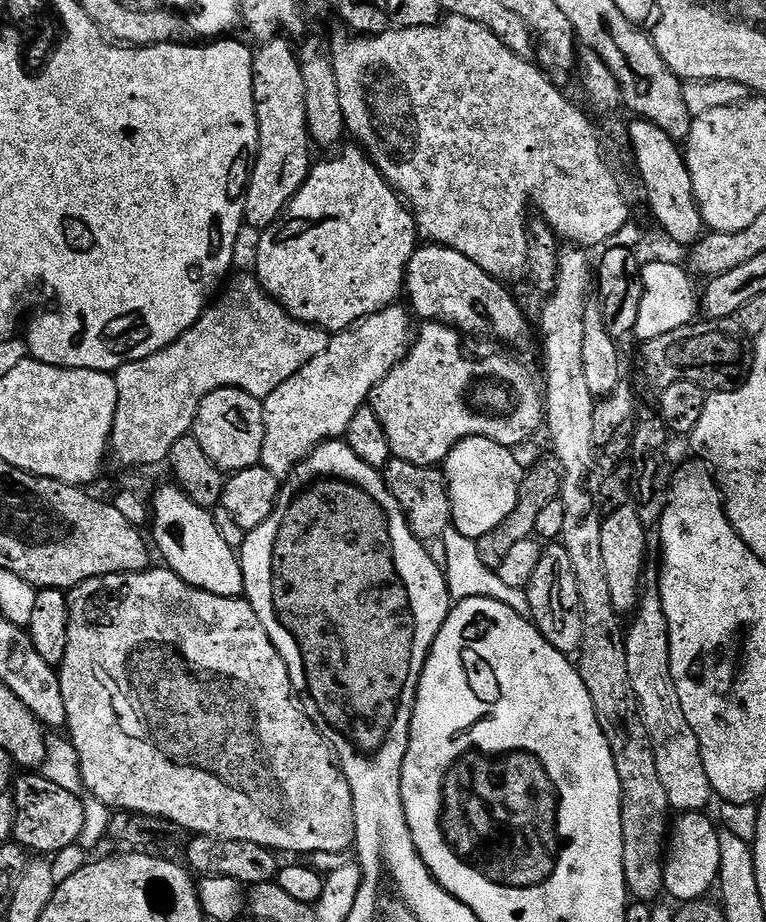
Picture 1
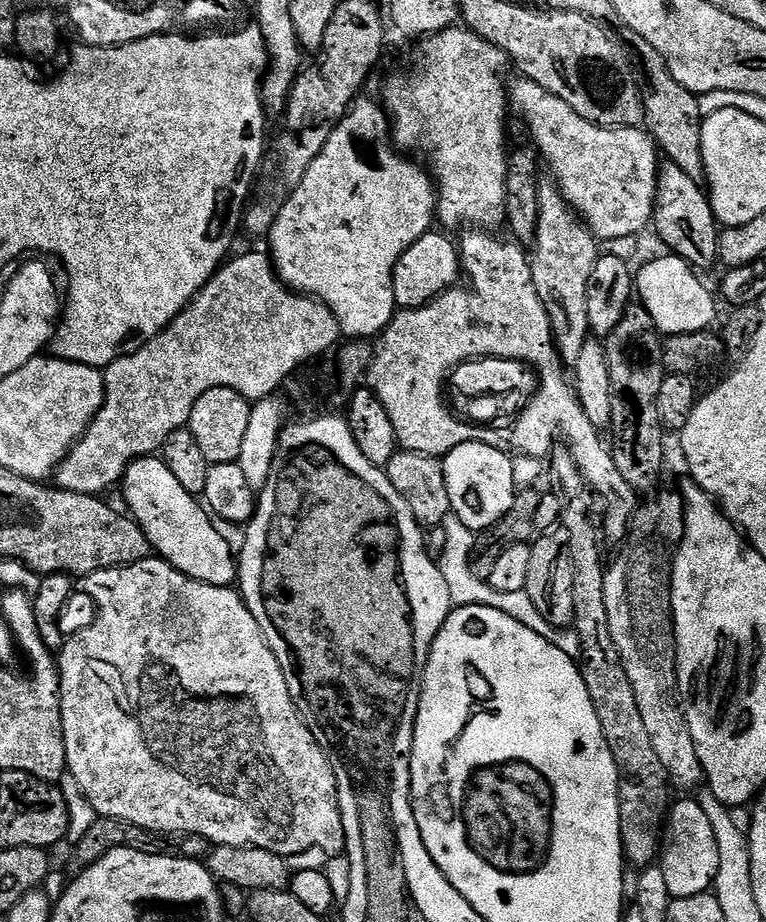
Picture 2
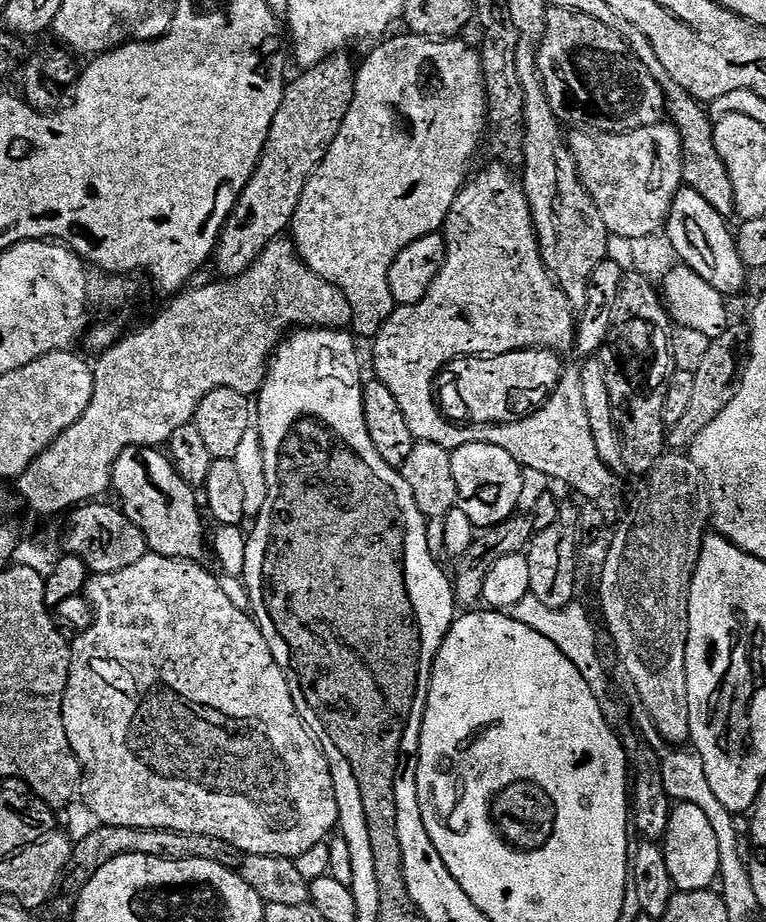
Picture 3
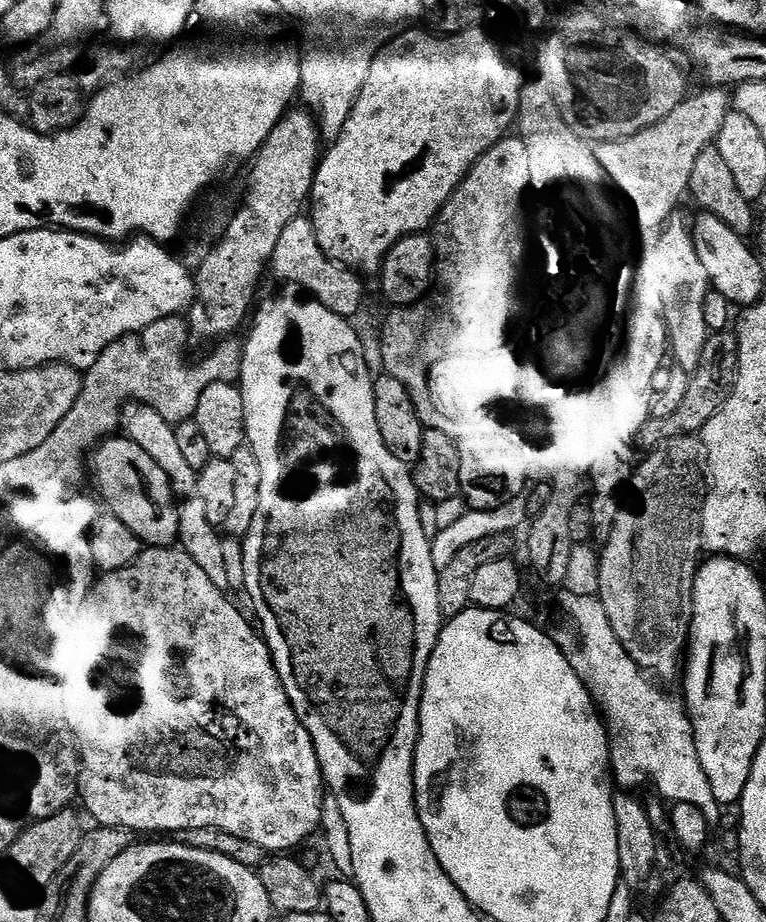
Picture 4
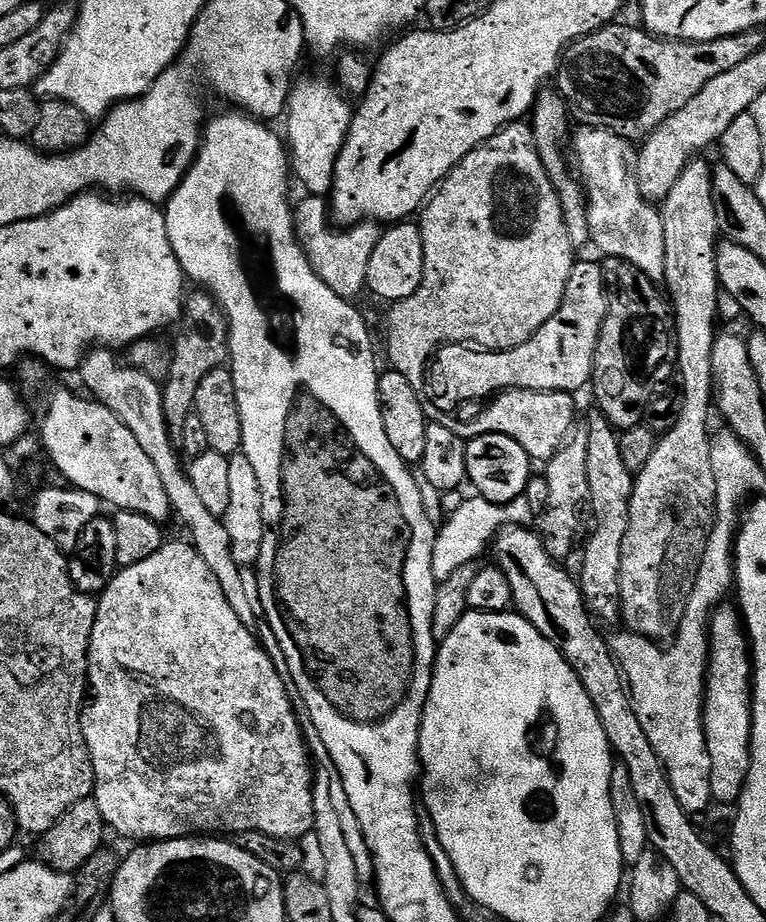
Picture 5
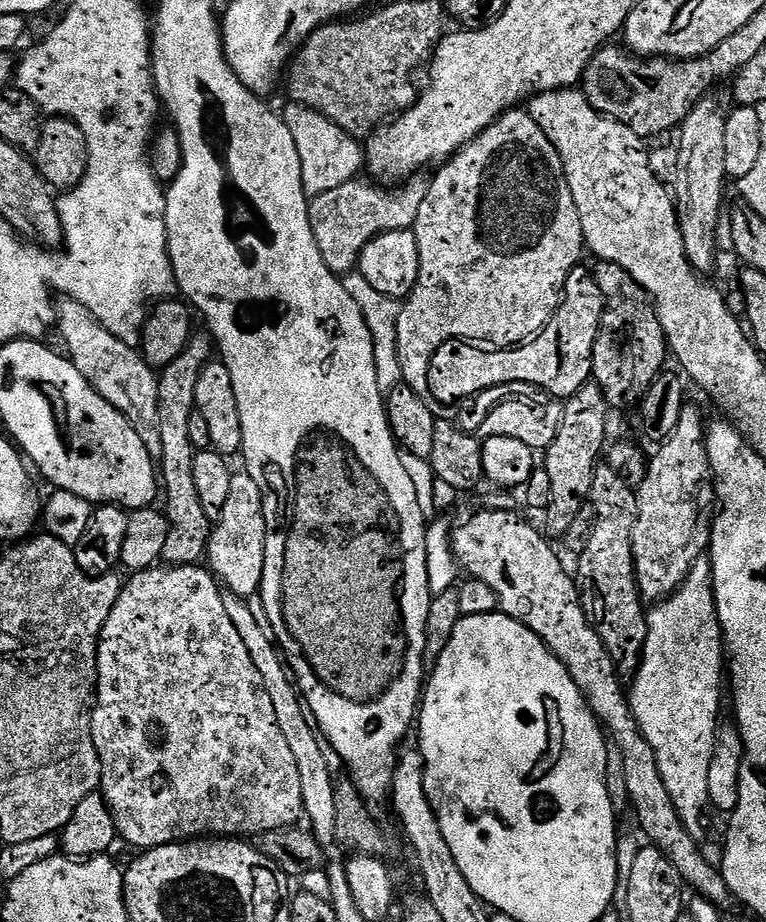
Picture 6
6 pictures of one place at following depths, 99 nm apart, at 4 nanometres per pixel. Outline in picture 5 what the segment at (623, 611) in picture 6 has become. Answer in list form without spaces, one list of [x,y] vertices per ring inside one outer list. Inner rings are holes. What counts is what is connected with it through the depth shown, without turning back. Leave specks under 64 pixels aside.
[[[592,410],[588,416],[586,425],[588,442],[586,444],[586,474],[590,478],[588,487],[588,500],[592,512],[596,515],[596,529],[592,532],[592,537],[588,540],[588,545],[584,548],[584,565],[578,572],[578,583],[580,593],[584,599],[584,604],[588,607],[589,613],[597,621],[621,619],[620,614],[620,562],[622,560],[622,538],[626,538],[626,530],[630,522],[630,498],[632,497],[632,485],[634,483],[633,473],[626,470],[626,465],[622,463],[622,450],[620,449],[620,437],[617,429],[598,410]]]

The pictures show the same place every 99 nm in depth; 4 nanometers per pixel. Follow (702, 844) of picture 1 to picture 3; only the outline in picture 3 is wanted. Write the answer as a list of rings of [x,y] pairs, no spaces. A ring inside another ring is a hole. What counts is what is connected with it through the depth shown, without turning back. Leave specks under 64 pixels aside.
[[[676,802],[671,807],[666,830],[662,837],[666,868],[670,873],[673,887],[679,892],[693,892],[709,889],[719,877],[717,835],[703,811],[692,803]]]

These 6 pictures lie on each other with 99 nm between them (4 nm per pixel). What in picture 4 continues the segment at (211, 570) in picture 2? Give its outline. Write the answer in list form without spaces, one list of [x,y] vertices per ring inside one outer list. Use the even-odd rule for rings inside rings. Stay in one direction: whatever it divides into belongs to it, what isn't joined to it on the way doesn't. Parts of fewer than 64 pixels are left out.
[[[105,438],[90,456],[90,472],[96,475],[96,484],[108,499],[111,515],[126,522],[139,539],[148,546],[172,546],[180,535],[180,505],[172,490],[166,470],[127,438]]]

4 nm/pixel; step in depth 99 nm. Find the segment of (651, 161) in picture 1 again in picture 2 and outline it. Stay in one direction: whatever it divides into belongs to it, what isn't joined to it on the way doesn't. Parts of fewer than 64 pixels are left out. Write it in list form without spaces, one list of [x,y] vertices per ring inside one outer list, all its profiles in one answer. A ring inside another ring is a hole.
[[[671,162],[665,163],[660,169],[652,226],[668,247],[669,253],[681,256],[694,269],[717,267],[721,229],[712,212],[707,191],[702,187],[701,181],[690,178],[690,174],[678,170],[678,166]]]

